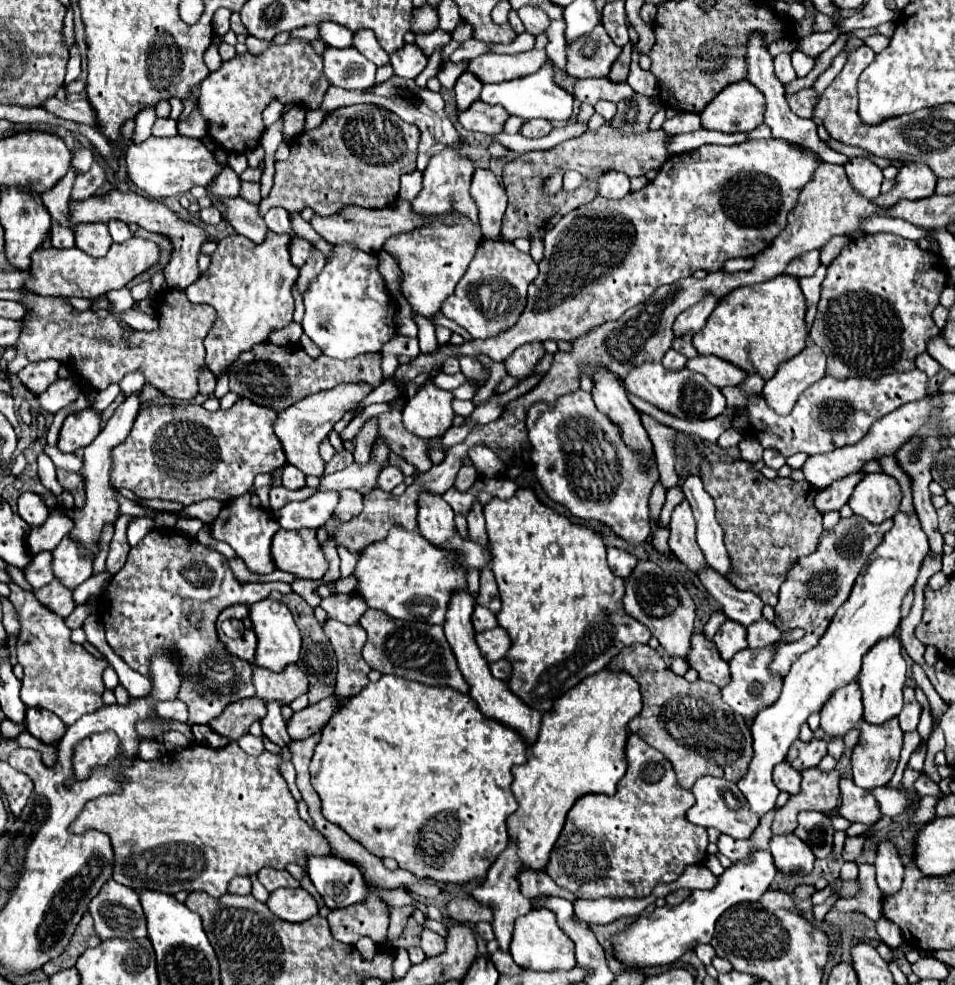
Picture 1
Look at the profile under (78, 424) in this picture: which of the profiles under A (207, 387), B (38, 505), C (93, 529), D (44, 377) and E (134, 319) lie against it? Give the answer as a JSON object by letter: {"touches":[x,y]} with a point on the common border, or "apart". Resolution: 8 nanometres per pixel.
{"A":"apart","B":"apart","C":{"touches":[90,441]},"D":"apart","E":"apart"}

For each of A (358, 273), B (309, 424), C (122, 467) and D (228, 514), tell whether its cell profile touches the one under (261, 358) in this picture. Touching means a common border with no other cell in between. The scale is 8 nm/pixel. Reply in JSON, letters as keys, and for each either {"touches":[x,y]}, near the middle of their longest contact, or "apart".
{"A":{"touches":[351,358]},"B":{"touches":[326,389]},"C":{"touches":[258,404]},"D":"apart"}

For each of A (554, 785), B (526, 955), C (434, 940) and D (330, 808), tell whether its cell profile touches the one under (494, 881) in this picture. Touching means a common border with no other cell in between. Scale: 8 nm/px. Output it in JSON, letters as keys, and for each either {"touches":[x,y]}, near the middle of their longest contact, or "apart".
{"A":{"touches":[517,851]},"B":{"touches":[513,928]},"C":"apart","D":{"touches":[496,859]}}

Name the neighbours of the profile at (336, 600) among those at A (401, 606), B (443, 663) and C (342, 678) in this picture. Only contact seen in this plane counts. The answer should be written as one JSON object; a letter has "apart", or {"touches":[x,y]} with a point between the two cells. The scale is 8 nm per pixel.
{"A":{"touches":[363,600]},"B":{"touches":[362,615]},"C":{"touches":[343,623]}}

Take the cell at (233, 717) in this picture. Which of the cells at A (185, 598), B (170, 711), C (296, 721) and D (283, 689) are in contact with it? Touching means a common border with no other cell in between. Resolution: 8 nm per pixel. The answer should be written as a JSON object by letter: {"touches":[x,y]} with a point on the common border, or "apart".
{"A":{"touches":[231,703]},"B":"apart","C":"apart","D":{"touches":[261,699]}}

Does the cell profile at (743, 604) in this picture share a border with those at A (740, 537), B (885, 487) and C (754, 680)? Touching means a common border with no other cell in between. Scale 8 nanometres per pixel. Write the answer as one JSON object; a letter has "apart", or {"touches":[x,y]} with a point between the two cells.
{"A":{"touches":[746,590]},"B":"apart","C":"apart"}

